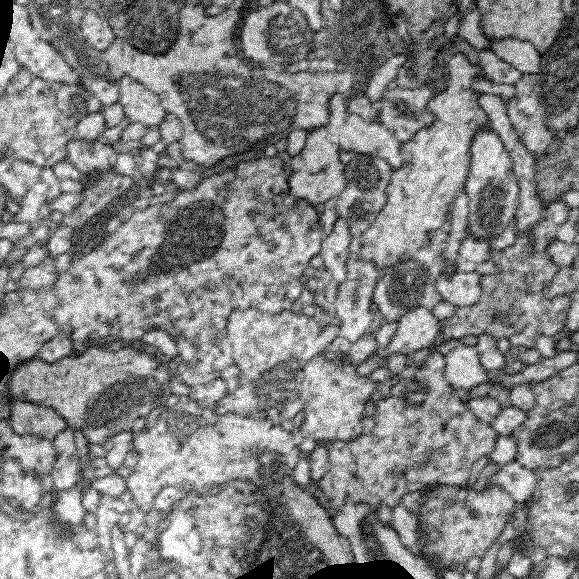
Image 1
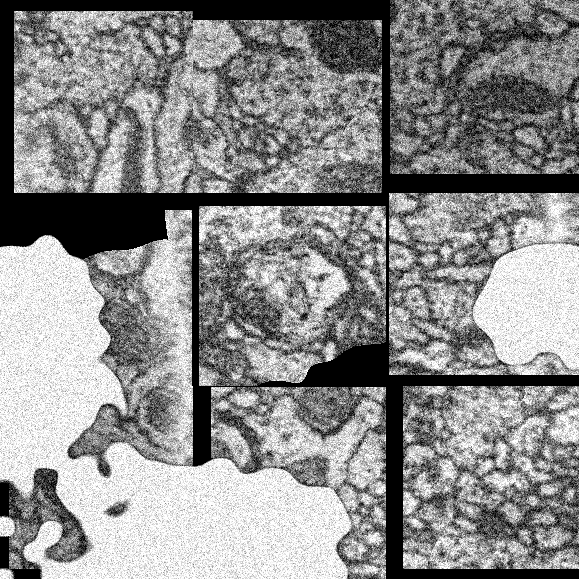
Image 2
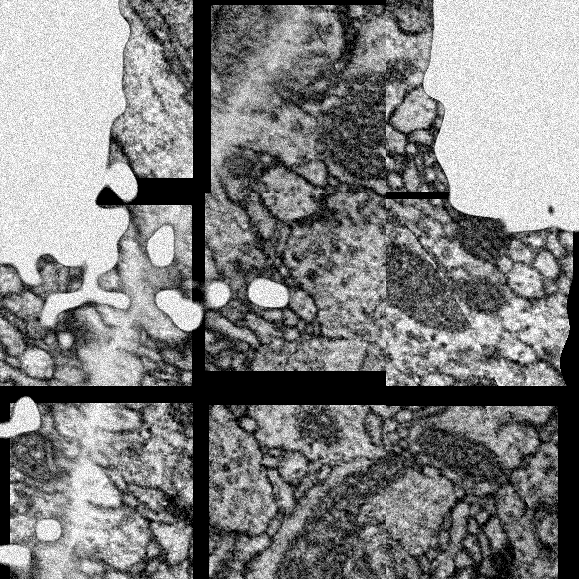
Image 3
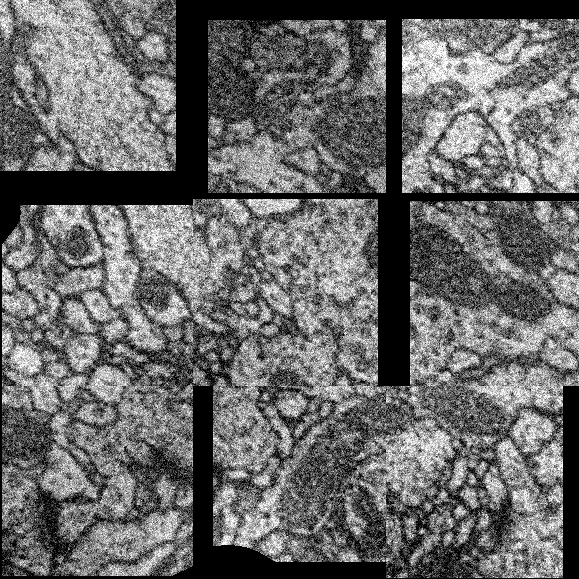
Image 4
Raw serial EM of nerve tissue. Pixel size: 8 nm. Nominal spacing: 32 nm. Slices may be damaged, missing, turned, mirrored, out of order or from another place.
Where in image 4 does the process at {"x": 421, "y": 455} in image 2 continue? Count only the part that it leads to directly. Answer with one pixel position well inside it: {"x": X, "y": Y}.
{"x": 528, "y": 154}

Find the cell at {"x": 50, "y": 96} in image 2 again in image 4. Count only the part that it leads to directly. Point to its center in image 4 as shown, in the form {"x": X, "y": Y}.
{"x": 177, "y": 402}

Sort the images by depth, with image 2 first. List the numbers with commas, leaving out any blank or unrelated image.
2, 1, 3, 4

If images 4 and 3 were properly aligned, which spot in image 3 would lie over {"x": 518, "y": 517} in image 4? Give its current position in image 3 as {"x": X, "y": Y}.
{"x": 519, "y": 566}

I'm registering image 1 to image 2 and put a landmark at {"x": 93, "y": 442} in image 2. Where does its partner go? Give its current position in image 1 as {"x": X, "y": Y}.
{"x": 439, "y": 176}

